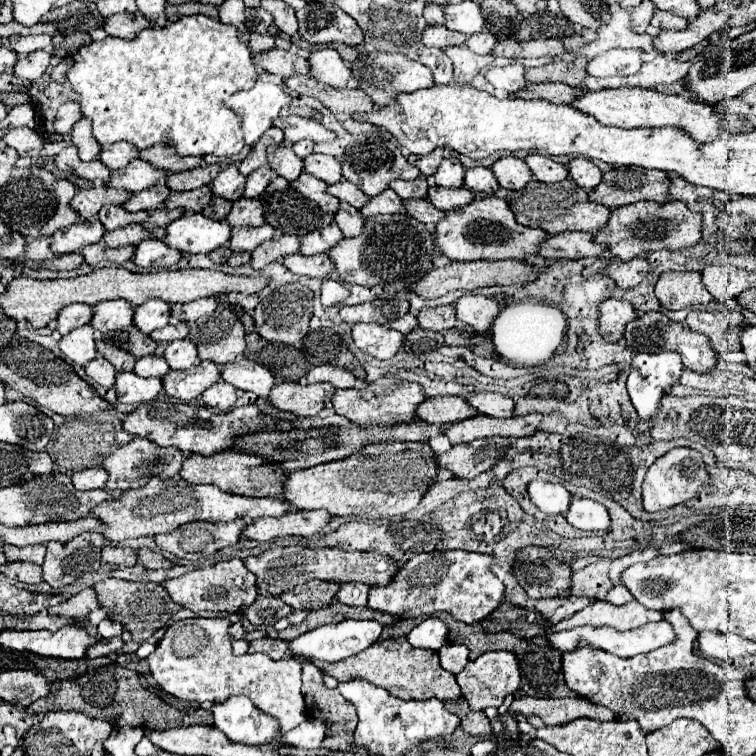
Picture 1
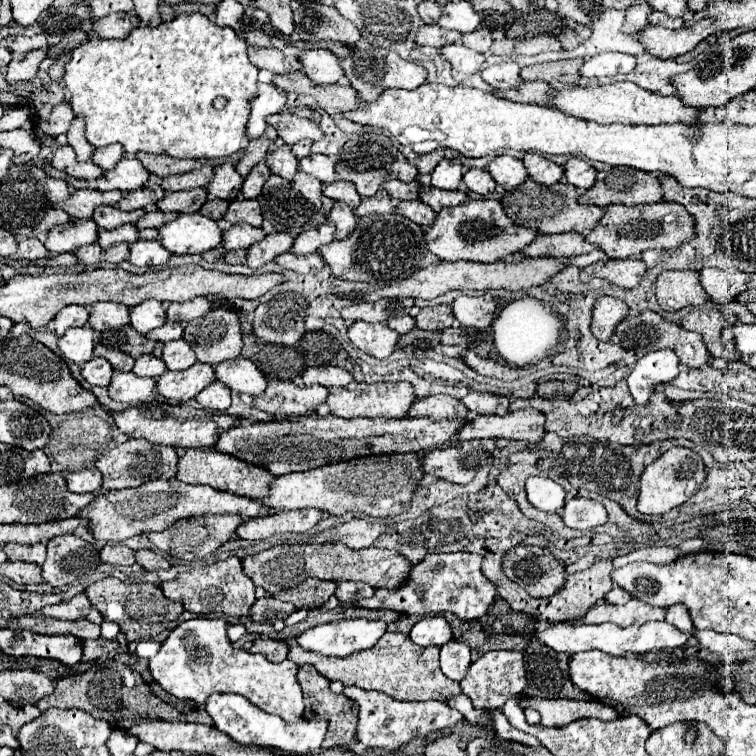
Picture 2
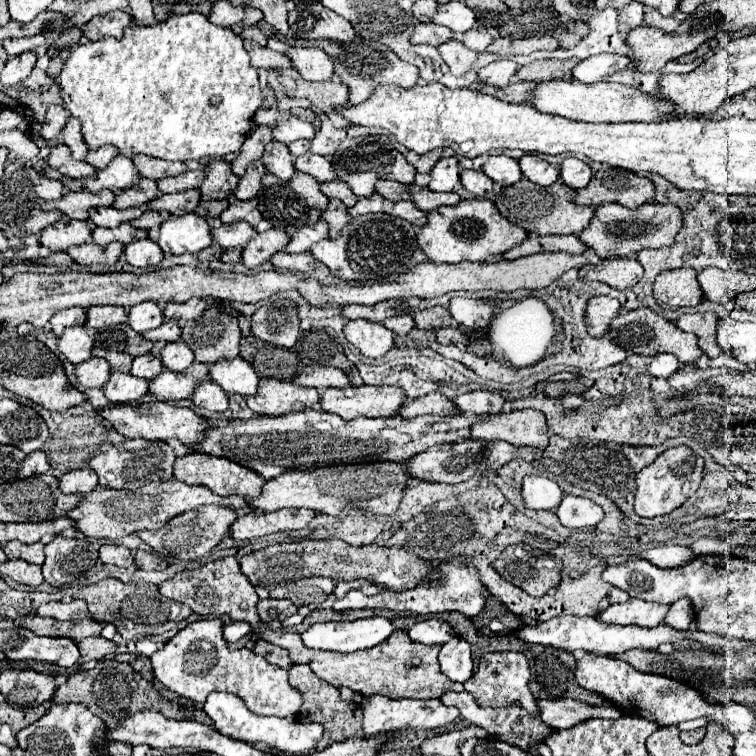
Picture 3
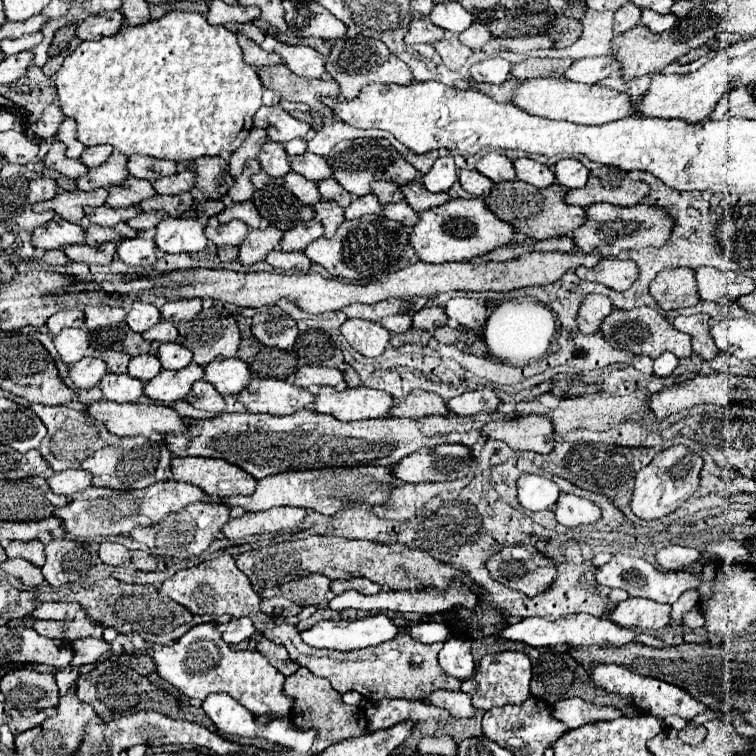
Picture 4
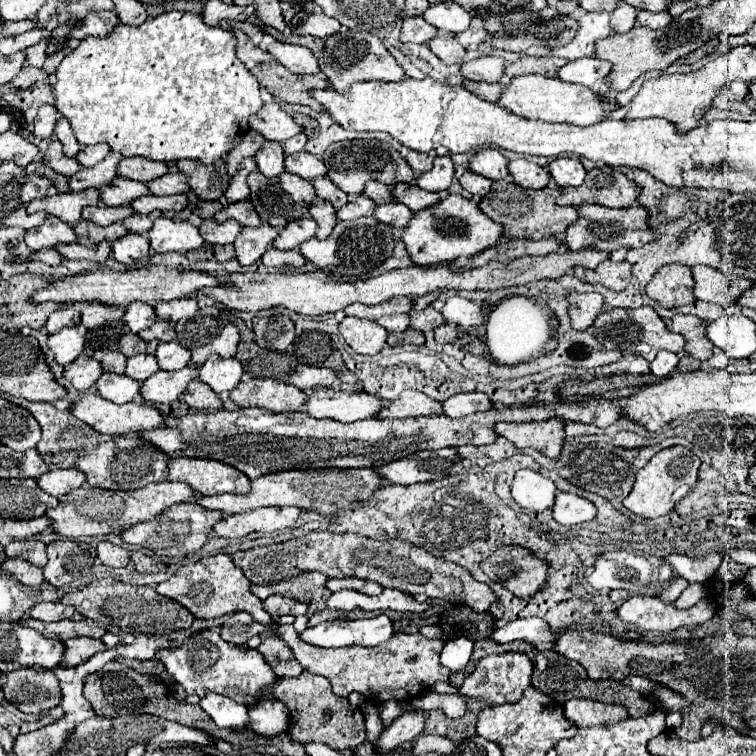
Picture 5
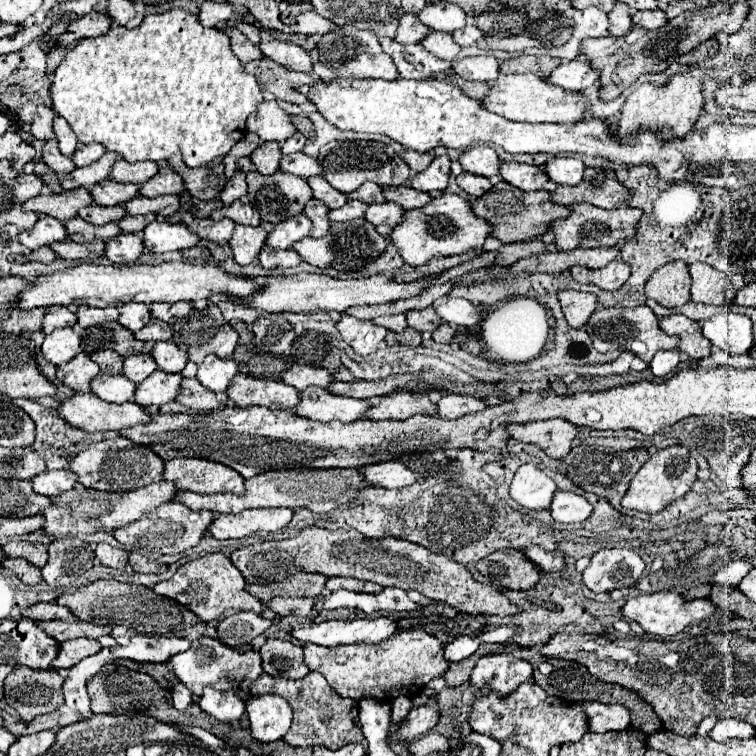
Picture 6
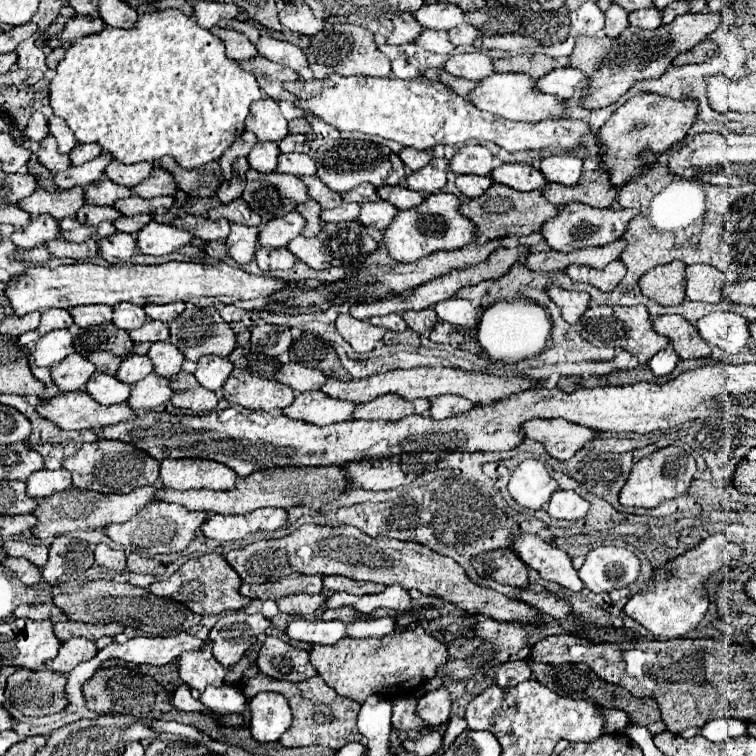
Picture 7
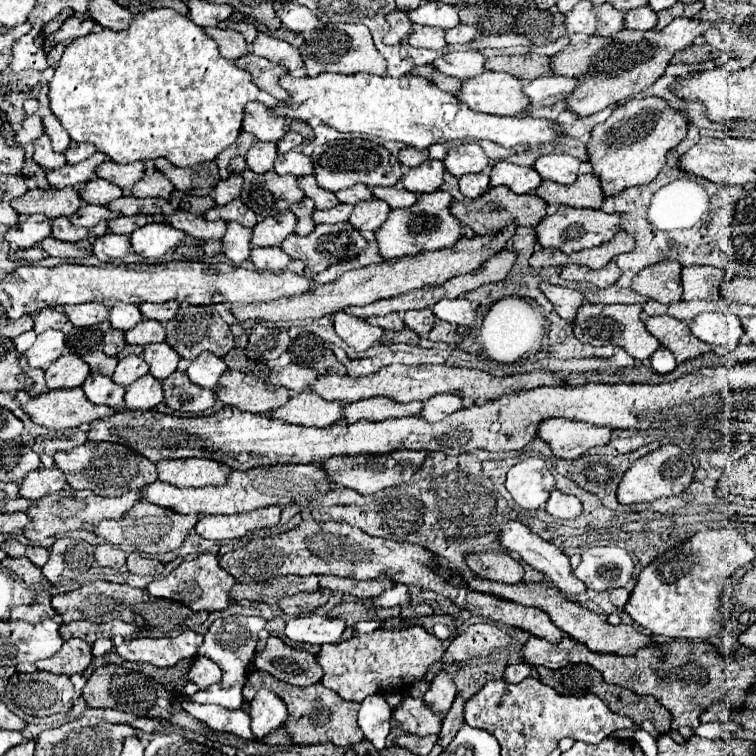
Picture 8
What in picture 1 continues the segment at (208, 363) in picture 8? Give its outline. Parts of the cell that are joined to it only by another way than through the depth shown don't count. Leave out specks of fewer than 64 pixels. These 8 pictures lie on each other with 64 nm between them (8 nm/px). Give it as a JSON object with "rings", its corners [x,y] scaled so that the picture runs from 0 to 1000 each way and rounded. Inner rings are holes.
{"rings":[[[315,474],[304,481],[291,484],[291,497],[310,513],[336,519],[344,526],[354,526],[362,511],[362,497],[357,495],[357,489],[328,474]]]}

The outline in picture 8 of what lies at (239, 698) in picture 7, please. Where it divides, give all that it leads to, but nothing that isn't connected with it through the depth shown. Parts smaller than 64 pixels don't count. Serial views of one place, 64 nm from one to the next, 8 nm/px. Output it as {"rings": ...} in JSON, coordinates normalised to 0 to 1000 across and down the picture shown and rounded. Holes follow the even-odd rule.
{"rings":[[[299,815],[288,817],[278,825],[275,836],[270,839],[270,849],[262,857],[262,868],[272,868],[283,873],[294,886],[294,899],[286,905],[278,905],[272,913],[262,913],[257,921],[243,921],[249,929],[262,929],[262,931],[291,931],[296,937],[312,939],[320,934],[320,910],[325,905],[328,889],[331,889],[331,876],[339,865],[339,852],[341,852],[341,836],[352,828],[349,817],[341,815]]]}

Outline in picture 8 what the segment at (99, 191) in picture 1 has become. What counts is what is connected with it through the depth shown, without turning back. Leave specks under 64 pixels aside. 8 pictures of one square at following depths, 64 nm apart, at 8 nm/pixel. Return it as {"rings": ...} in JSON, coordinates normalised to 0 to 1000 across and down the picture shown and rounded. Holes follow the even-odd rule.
{"rings":[[[42,249],[32,259],[19,262],[13,270],[24,283],[61,283],[63,288],[77,288],[77,286],[95,286],[108,267],[98,249],[82,249],[82,251]]]}

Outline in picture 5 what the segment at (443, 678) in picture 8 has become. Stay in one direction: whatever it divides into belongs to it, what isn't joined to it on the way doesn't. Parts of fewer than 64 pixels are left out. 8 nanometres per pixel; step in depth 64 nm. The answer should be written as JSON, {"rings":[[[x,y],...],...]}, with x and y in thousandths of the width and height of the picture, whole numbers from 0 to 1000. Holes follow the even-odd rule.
{"rings":[[[561,939],[537,942],[534,947],[524,950],[513,963],[508,963],[503,974],[503,995],[511,997],[537,981],[545,981],[553,971],[558,971],[563,952],[566,952],[566,942]]]}

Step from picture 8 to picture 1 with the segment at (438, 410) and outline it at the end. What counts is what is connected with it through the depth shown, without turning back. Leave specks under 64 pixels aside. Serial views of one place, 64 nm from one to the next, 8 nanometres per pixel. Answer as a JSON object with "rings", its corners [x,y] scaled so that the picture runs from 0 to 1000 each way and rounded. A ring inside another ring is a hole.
{"rings":[[[638,519],[624,521],[616,526],[624,540],[630,540],[635,548],[653,550],[653,553],[672,553],[680,548],[680,529],[656,519]]]}

